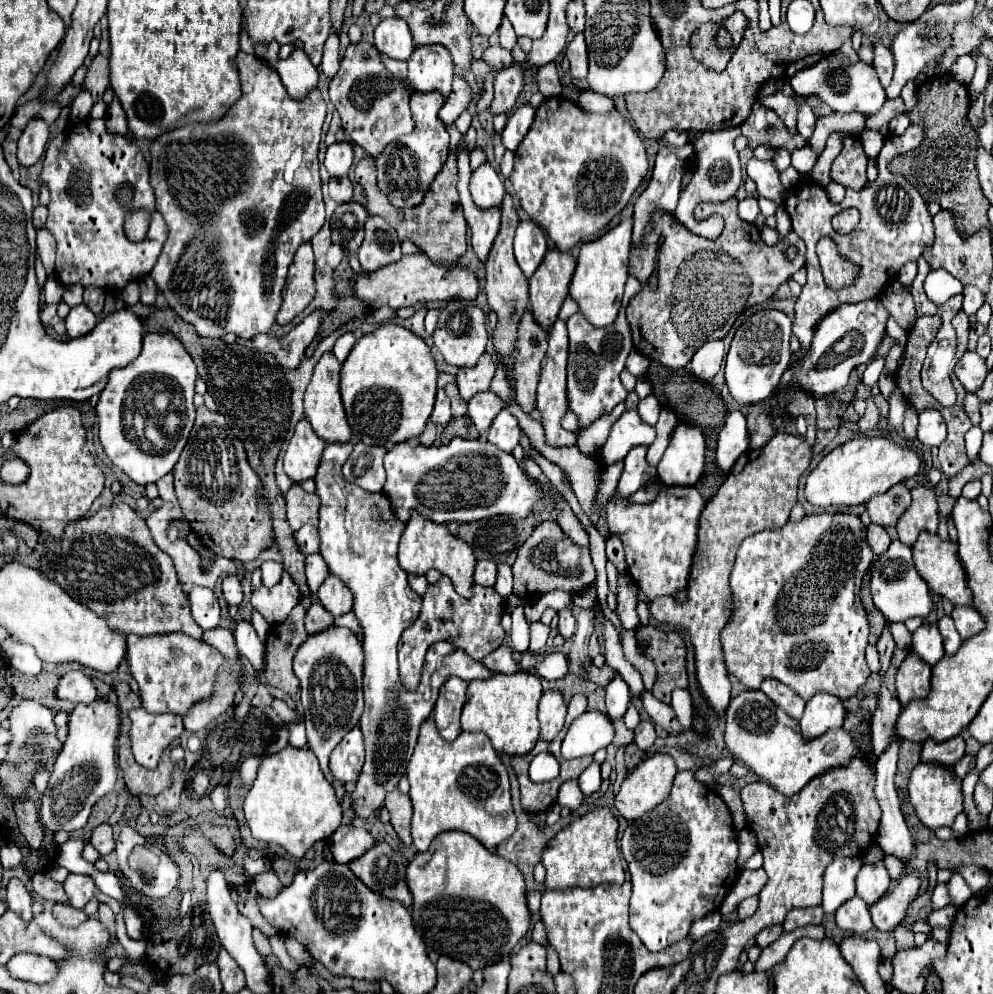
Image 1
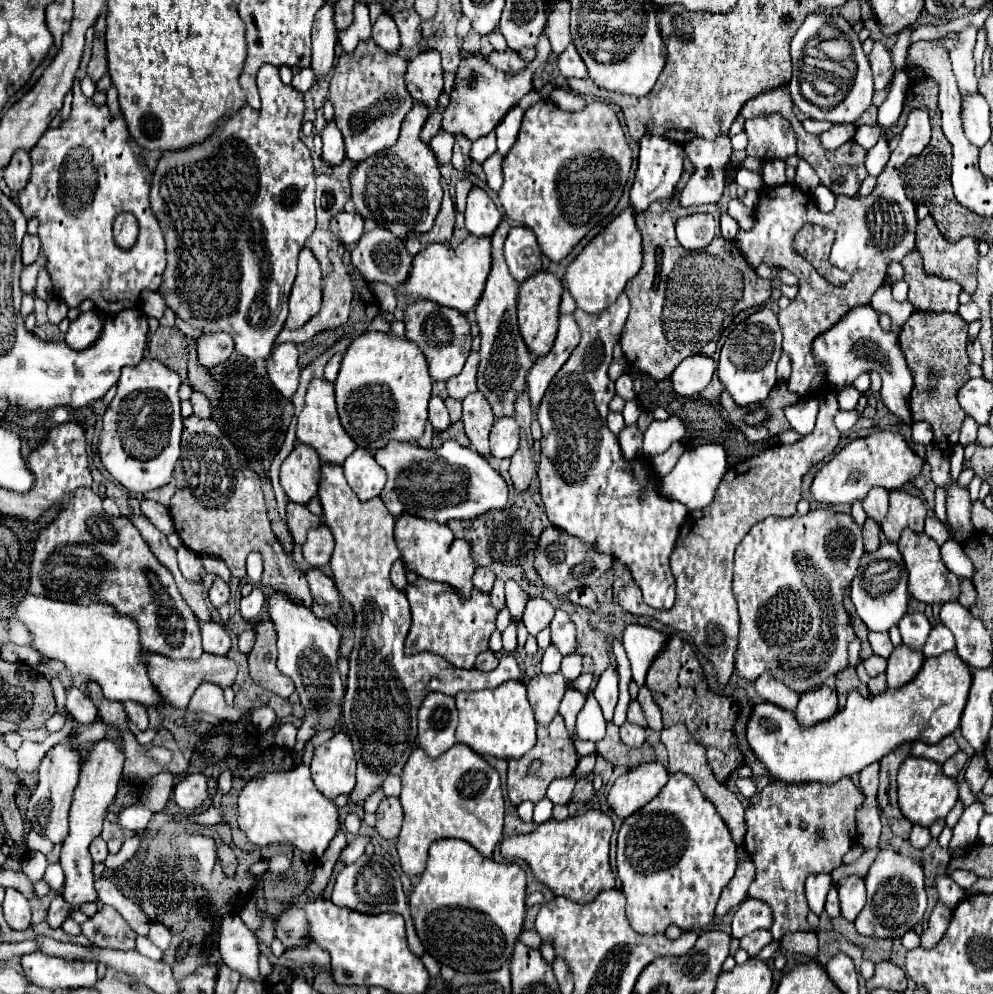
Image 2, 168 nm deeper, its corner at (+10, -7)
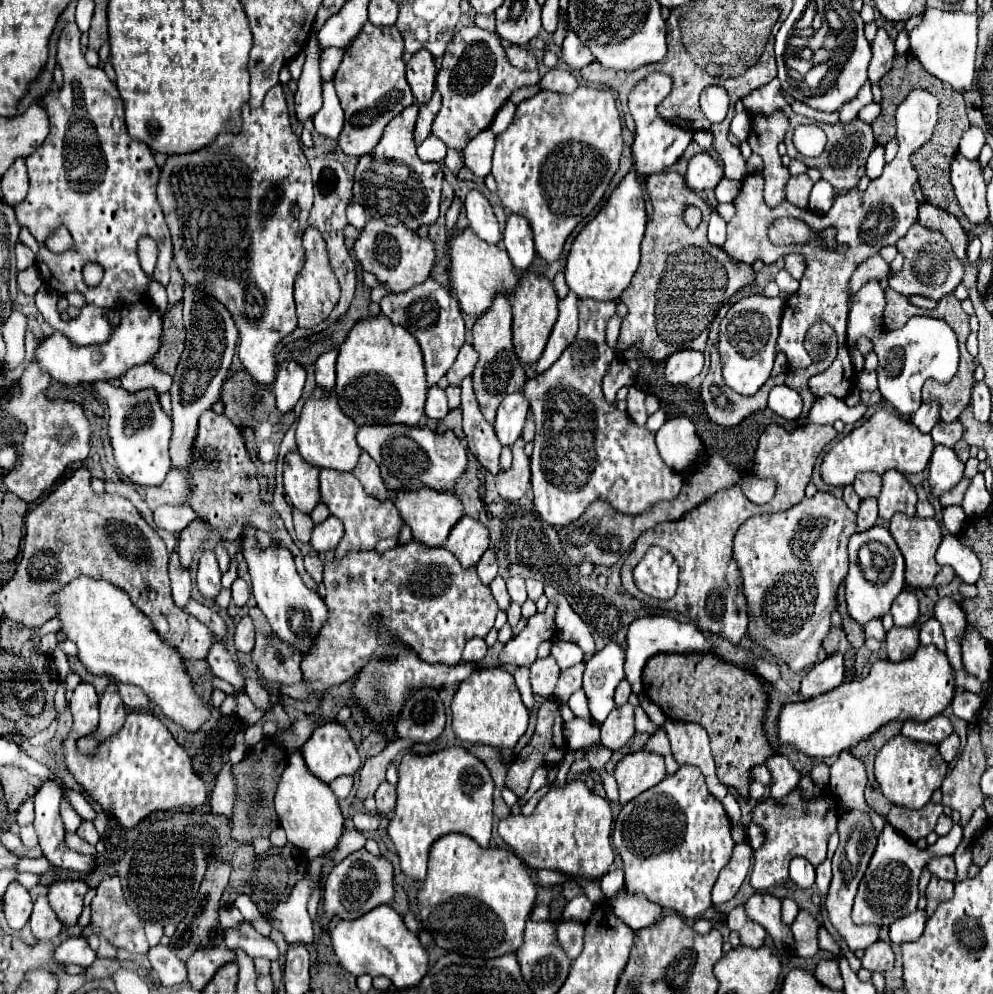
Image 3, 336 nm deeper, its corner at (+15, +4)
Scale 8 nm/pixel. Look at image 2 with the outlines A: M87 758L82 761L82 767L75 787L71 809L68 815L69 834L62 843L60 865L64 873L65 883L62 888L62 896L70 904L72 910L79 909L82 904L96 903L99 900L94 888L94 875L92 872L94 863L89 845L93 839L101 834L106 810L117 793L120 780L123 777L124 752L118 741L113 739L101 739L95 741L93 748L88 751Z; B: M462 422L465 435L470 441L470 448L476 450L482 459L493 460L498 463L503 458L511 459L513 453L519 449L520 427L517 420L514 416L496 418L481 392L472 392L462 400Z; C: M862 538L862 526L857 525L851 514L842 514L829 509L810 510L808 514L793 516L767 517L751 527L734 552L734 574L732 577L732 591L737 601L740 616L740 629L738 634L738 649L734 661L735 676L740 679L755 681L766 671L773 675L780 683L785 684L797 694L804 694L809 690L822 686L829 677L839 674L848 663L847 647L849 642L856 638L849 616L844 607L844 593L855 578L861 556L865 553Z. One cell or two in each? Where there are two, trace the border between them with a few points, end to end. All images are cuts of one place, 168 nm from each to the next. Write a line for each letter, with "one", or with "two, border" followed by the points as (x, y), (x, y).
A: one
B: two, border (497, 418), (490, 429), (489, 435), (492, 459)
C: one

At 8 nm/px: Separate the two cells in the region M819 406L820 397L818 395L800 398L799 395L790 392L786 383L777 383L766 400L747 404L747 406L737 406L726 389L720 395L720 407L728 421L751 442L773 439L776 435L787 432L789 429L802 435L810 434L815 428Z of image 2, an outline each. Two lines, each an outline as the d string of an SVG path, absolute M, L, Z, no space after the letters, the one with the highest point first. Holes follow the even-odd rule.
M777 383L766 400L747 406L737 406L731 395L724 389L720 395L720 407L732 426L751 442L759 442L773 439L776 435L790 429L783 408L790 404L797 404L799 399L799 395L790 392L786 383Z
M818 395L800 398L797 404L785 406L783 414L790 424L790 429L802 435L808 435L810 432L813 432L819 406L820 397Z

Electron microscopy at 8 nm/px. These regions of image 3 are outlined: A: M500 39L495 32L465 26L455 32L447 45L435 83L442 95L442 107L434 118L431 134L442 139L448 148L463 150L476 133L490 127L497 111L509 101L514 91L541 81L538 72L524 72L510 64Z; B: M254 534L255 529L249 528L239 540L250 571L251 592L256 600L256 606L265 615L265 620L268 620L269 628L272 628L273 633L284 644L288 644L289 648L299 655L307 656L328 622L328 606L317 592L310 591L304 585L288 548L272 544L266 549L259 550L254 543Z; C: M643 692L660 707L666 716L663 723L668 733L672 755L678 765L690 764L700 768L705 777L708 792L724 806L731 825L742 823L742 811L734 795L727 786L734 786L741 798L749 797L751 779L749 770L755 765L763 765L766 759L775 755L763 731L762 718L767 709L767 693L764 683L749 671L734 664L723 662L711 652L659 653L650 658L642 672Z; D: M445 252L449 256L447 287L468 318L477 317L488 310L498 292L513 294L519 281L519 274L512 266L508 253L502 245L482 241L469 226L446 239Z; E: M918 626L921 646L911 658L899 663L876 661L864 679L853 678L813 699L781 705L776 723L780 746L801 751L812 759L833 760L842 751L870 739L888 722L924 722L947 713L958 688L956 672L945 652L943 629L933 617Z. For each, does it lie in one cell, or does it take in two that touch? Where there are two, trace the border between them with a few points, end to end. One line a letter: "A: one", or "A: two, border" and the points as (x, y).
A: one
B: one
C: two, border (666, 718), (696, 722), (706, 731), (715, 774), (722, 783), (727, 785)
D: one
E: two, border (921, 646), (935, 644), (944, 651)

